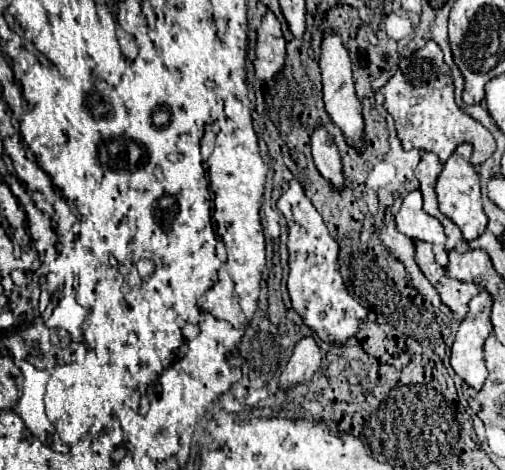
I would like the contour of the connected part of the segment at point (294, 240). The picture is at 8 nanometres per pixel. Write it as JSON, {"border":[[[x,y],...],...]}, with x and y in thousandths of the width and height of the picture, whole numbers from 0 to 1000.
{"border":[[[576,383],[572,400],[549,426],[549,443],[568,468],[568,528],[572,528],[572,591],[568,617],[580,643],[580,660],[604,681],[604,689],[628,706],[636,723],[683,728],[707,706],[711,681],[727,672],[727,660],[703,643],[667,579],[671,523],[655,506],[636,455],[604,417],[596,387]]]}

